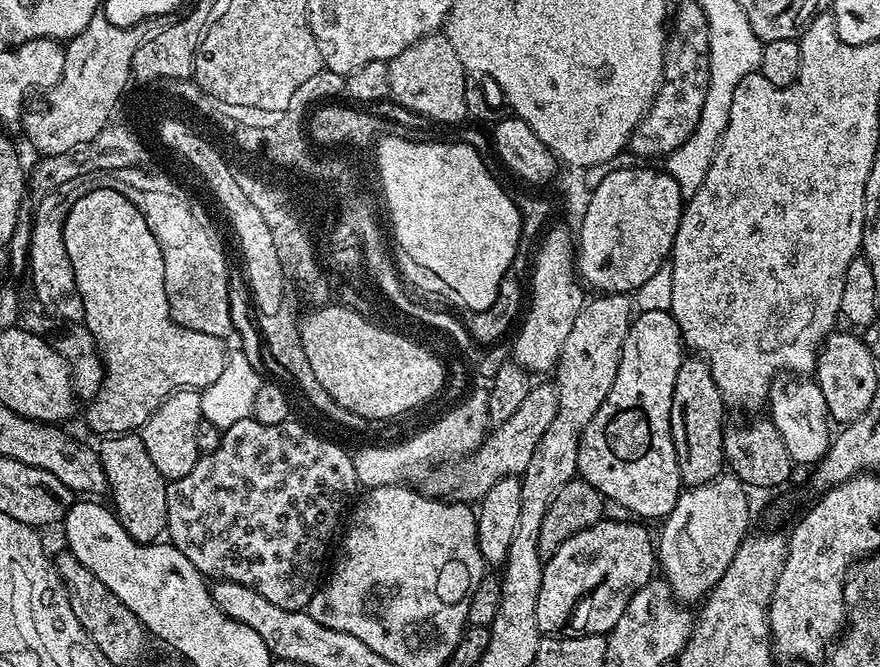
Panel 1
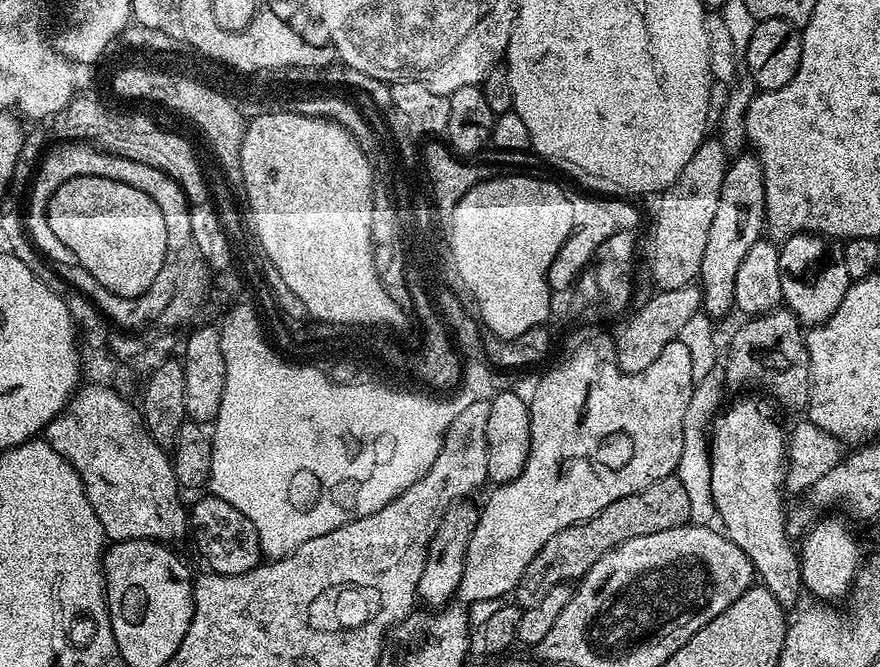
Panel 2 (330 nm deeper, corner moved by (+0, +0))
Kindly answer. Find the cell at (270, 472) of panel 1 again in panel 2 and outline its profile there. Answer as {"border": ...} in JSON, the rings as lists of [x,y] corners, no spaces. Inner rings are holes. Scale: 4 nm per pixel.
{"border":[[[211,494],[191,505],[190,536],[196,539],[196,548],[204,555],[207,567],[223,576],[246,574],[251,568],[256,568],[262,562],[258,530],[254,530],[254,522],[246,518],[230,502],[222,502],[222,498]]]}

